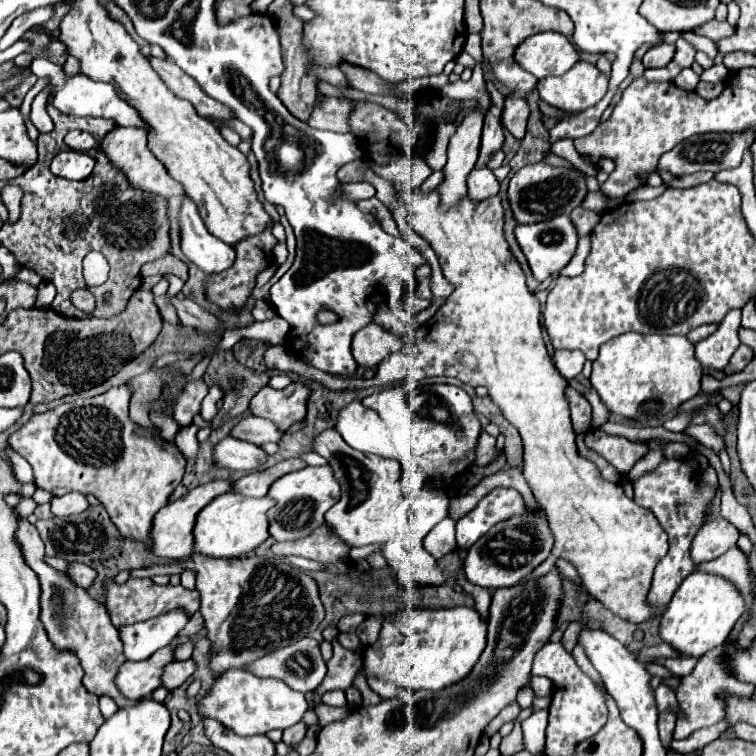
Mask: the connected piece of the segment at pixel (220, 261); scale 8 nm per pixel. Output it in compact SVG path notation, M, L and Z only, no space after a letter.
M186 198L182 204L180 228L182 228L182 250L200 270L216 274L234 264L236 258L234 248L220 242L206 230L196 210L196 204L192 204L190 198Z

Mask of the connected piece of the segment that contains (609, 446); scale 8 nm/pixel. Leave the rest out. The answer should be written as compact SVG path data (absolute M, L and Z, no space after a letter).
M592 428L586 434L586 446L604 456L618 472L628 474L640 456L646 454L646 444L632 444L622 436L610 436L600 428Z

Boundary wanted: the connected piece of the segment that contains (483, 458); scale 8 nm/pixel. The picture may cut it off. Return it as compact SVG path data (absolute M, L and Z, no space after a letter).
M482 432L478 448L476 448L476 466L492 464L494 458L498 458L498 454L502 454L502 452L504 450L498 450L498 446L496 446L496 438Z

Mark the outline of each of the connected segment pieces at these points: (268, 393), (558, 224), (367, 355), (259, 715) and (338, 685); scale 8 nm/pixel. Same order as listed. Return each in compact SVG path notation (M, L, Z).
M292 382L284 390L274 390L264 386L258 396L252 398L250 410L256 416L268 418L280 426L280 430L288 430L294 422L306 416L306 402L310 398L310 390L302 382Z
M558 216L548 222L536 222L536 224L526 224L526 226L518 224L514 234L516 234L516 240L518 240L522 252L526 254L532 274L538 282L544 282L554 272L562 270L570 262L570 258L574 256L576 246L578 246L578 232L576 232L574 222L570 220L570 216Z
M368 324L352 338L352 356L364 368L378 366L392 352L404 348L404 338L384 330L378 324Z
M226 670L220 674L214 684L208 688L208 692L196 702L198 714L206 720L218 720L222 726L232 730L238 736L254 736L254 734L266 734L274 728L286 730L302 720L304 712L308 710L306 698L300 692L294 692L284 682L276 682L274 678L256 678L254 674L248 674L246 670Z
M338 638L332 640L332 646L334 646L334 656L326 662L328 674L326 674L324 682L314 690L314 698L312 698L312 704L310 704L312 710L318 704L322 704L322 694L326 694L330 690L350 688L356 672L362 666L362 656L356 654L356 652L350 652L350 650L342 648L340 642L338 642Z

